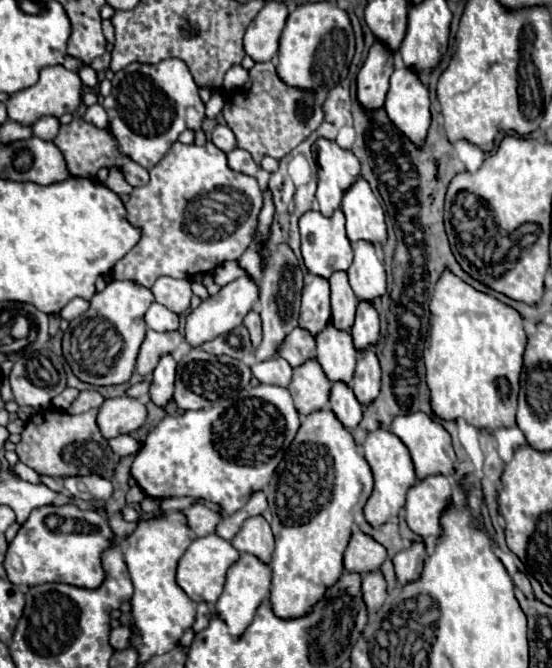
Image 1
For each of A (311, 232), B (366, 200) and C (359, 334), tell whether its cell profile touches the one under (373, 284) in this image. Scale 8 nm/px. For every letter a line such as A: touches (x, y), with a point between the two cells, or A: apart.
A: touches (352, 259)
B: touches (367, 241)
C: touches (366, 301)

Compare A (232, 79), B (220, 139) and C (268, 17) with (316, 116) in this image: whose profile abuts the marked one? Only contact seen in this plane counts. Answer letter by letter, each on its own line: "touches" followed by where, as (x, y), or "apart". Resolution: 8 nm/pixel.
A: touches (246, 83)
B: touches (233, 133)
C: touches (265, 61)

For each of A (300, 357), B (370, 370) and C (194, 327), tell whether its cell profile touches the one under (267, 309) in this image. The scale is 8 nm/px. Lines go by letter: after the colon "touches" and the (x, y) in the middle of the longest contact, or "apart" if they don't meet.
A: touches (284, 340)
B: apart
C: touches (260, 290)

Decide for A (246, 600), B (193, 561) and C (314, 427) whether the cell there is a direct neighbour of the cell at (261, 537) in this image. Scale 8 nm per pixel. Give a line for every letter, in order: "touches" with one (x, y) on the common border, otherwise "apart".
A: touches (256, 558)
B: touches (234, 547)
C: touches (273, 540)

